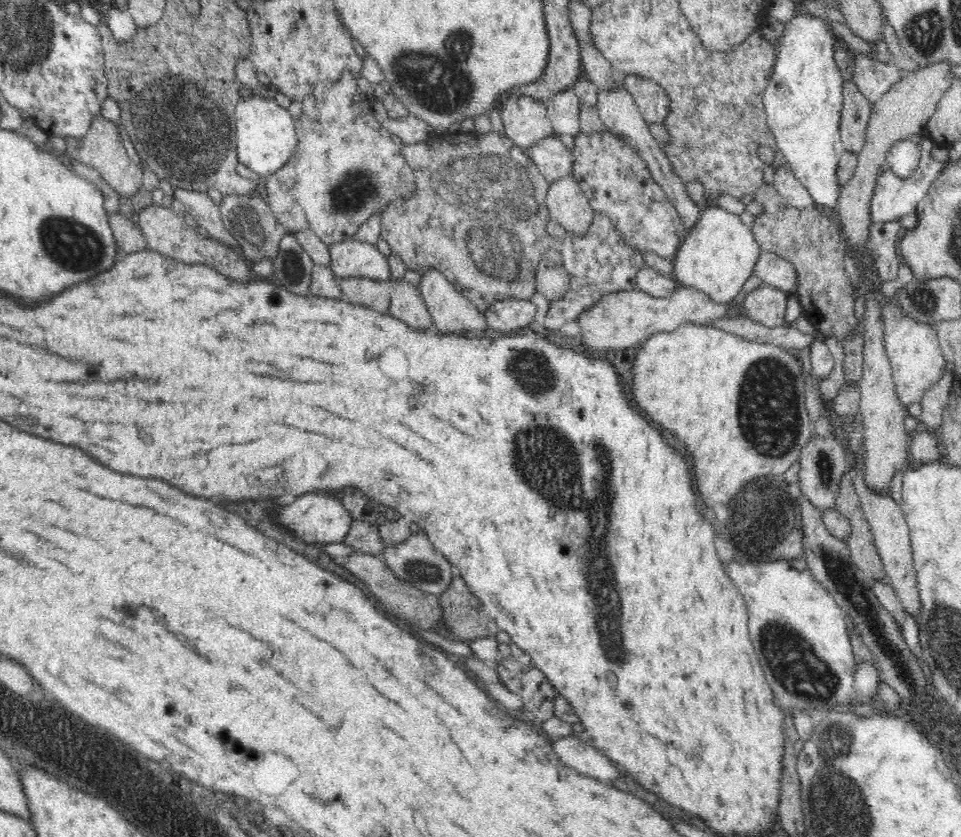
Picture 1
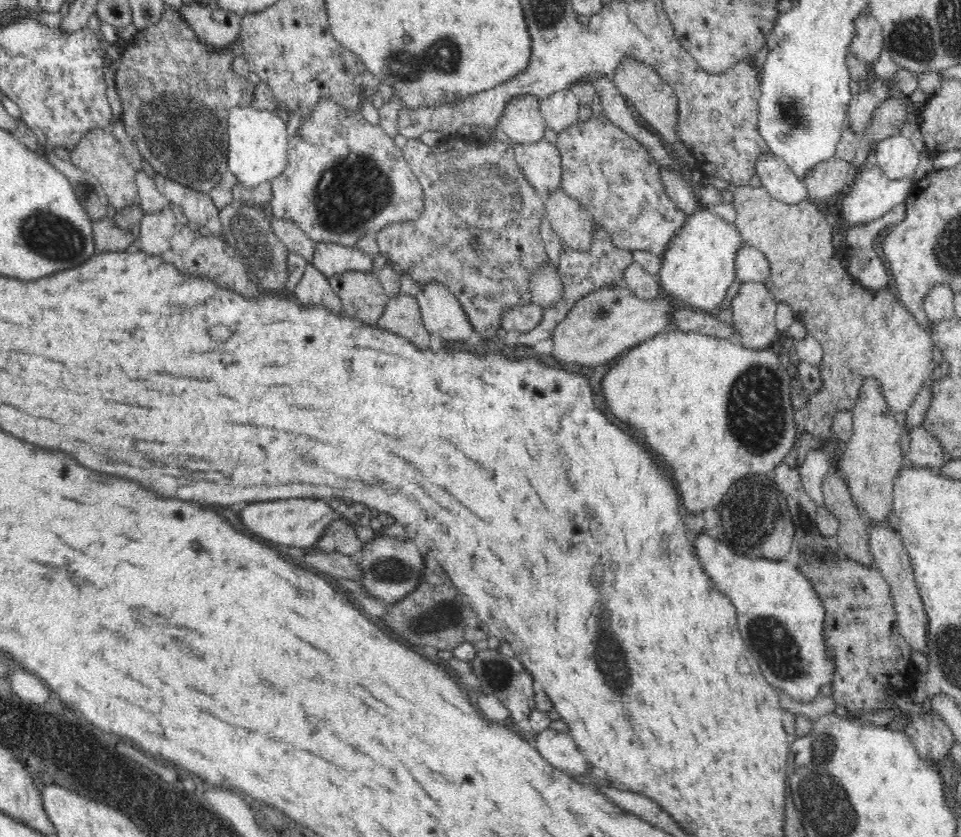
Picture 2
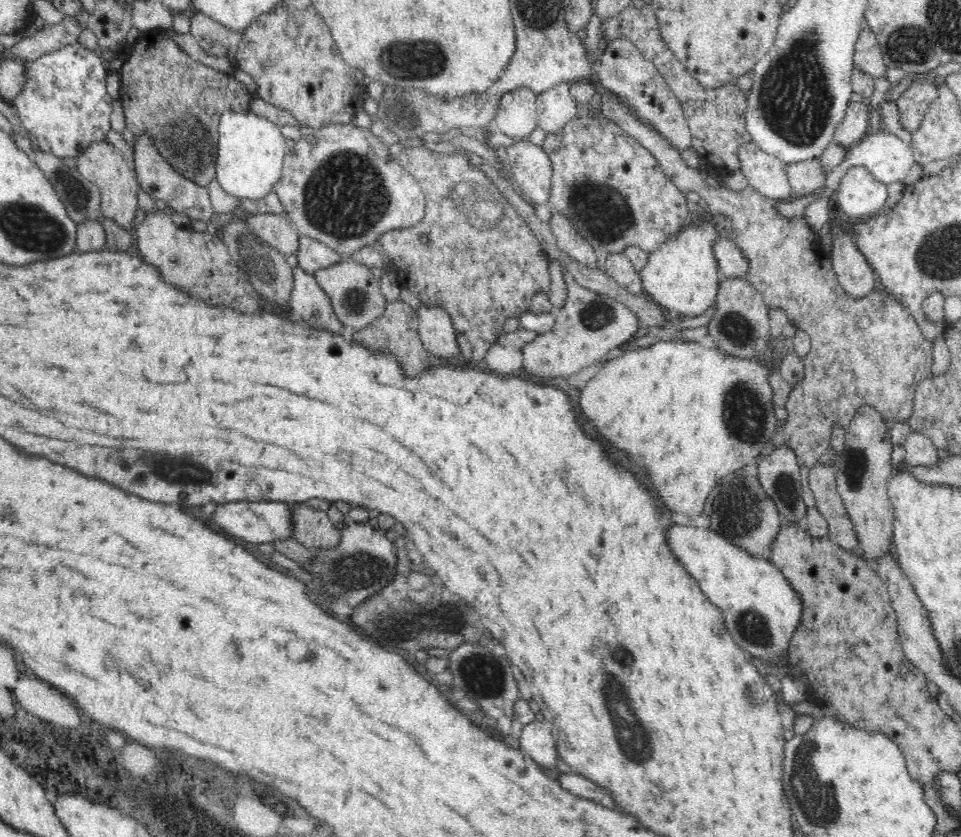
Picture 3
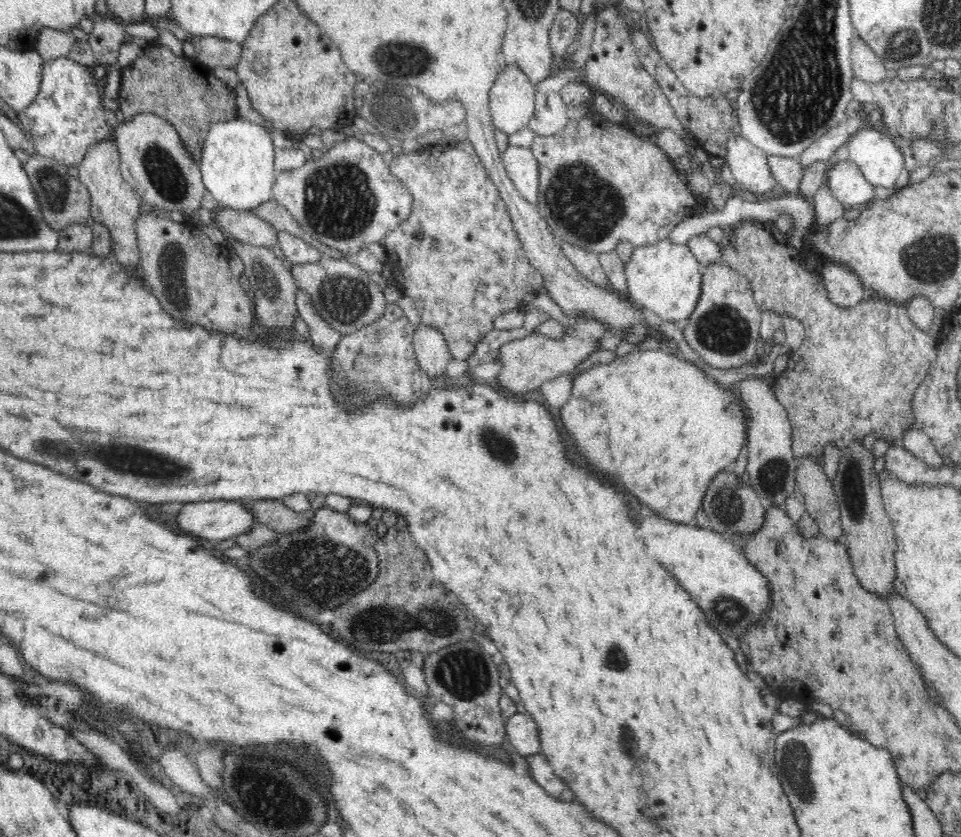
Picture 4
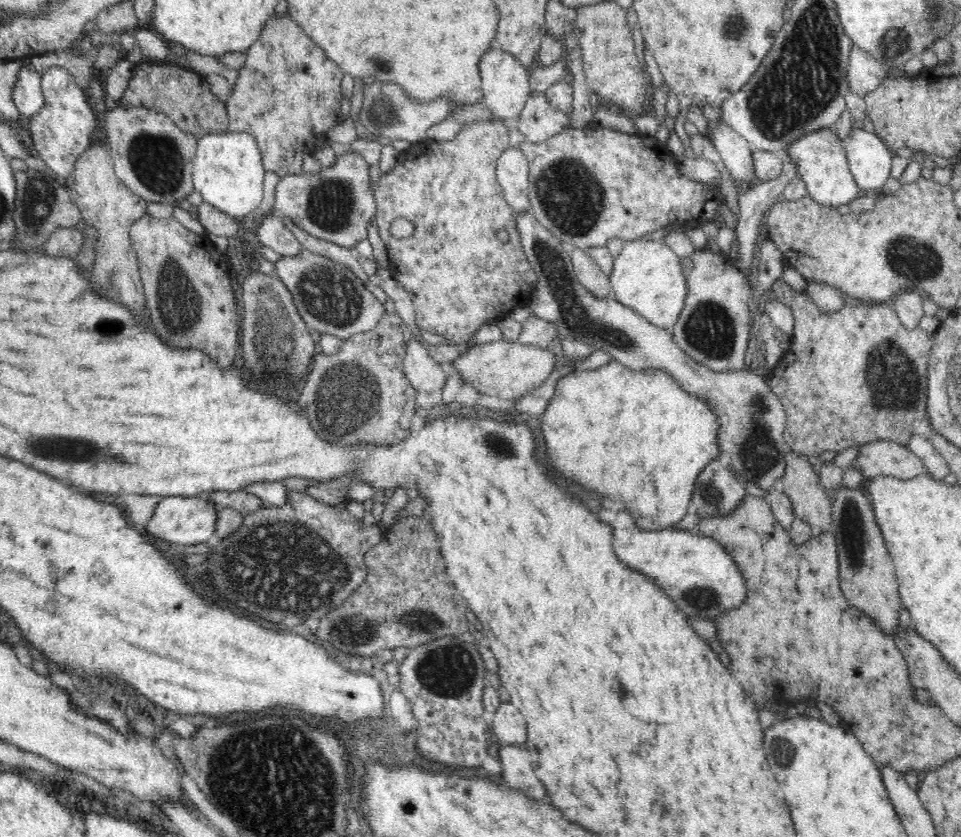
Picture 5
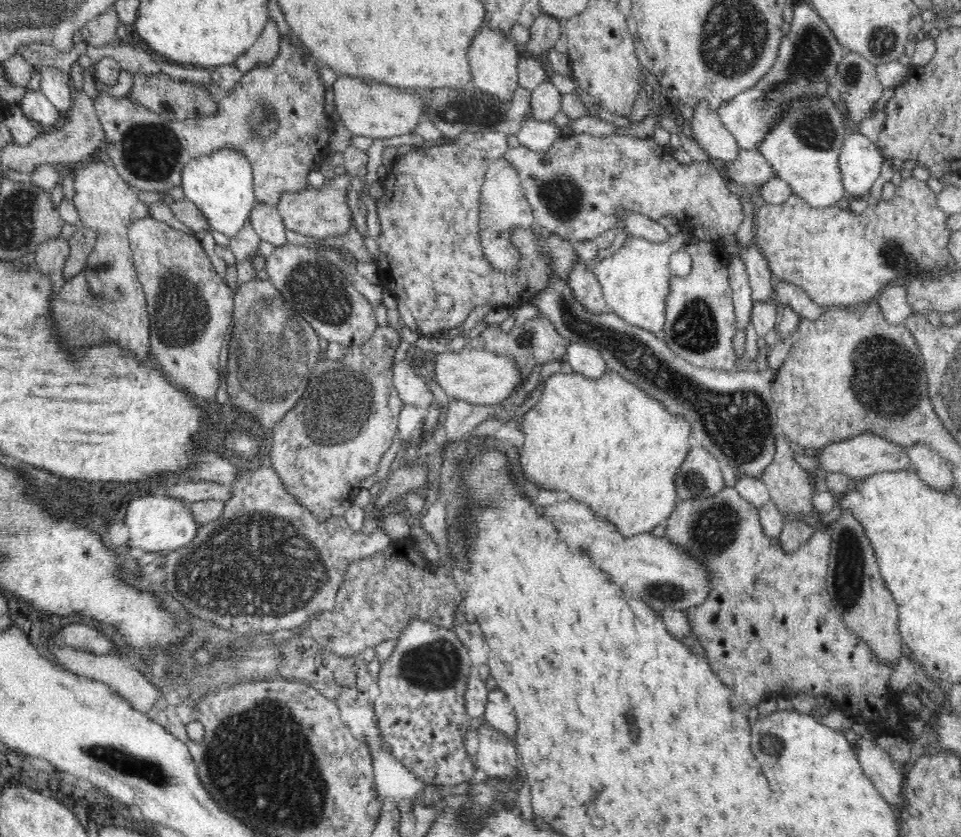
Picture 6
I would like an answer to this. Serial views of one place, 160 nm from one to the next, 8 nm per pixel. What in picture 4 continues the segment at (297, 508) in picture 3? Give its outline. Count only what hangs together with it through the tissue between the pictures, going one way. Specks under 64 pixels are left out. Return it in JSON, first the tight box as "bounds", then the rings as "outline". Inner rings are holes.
{"bounds":[244,500,310,534],"outline":[[[282,500],[244,501],[244,507],[254,515],[256,522],[265,524],[279,534],[304,530],[310,524],[310,516],[293,511],[282,503]]]}

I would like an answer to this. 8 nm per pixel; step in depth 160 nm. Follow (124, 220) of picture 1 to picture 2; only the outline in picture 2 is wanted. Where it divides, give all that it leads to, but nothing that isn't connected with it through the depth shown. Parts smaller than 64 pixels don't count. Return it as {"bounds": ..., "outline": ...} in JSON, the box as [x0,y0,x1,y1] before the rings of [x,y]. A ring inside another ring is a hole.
{"bounds":[92,216,136,252],"outline":[[[107,216],[92,222],[92,237],[98,250],[114,252],[132,249],[131,242],[136,240],[130,231],[118,227],[116,221]]]}

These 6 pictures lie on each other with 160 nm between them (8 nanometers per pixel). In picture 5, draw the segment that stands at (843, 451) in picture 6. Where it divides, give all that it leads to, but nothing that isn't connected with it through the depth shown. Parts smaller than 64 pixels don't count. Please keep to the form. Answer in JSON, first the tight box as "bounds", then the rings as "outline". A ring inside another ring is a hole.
{"bounds":[851,440,929,480],"outline":[[[874,440],[865,442],[862,446],[858,446],[859,455],[853,461],[851,468],[859,468],[866,480],[872,477],[892,476],[900,480],[911,480],[919,475],[929,477],[928,469],[924,468],[924,463],[920,460],[906,445],[899,442],[888,440]]]}

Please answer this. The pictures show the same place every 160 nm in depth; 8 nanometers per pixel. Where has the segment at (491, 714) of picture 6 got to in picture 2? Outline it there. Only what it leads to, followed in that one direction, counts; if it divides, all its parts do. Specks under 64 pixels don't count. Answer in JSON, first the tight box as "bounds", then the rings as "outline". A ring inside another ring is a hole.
{"bounds":[535,727,588,776],"outline":[[[550,727],[537,733],[535,747],[554,768],[564,771],[569,776],[588,772],[588,761],[580,754],[572,735],[555,731]]]}

